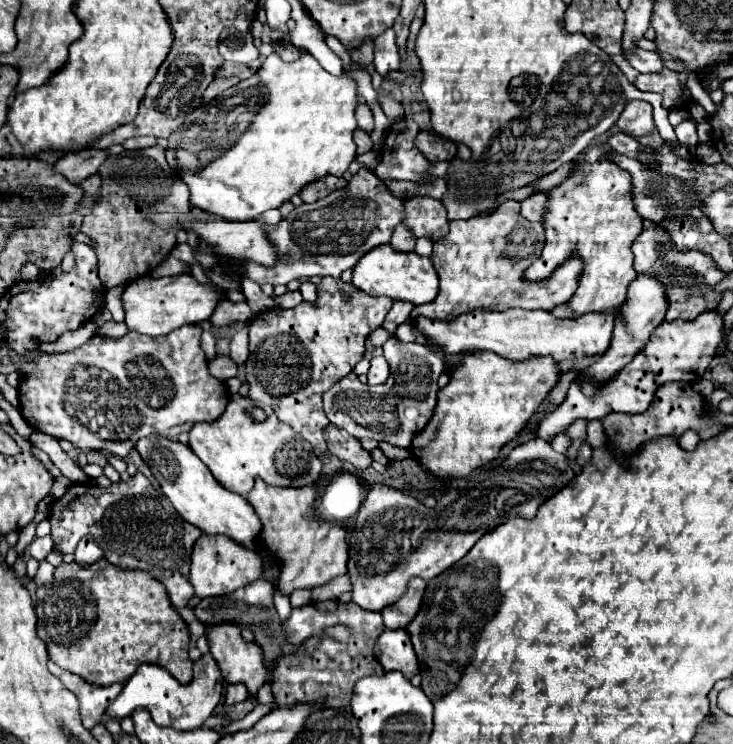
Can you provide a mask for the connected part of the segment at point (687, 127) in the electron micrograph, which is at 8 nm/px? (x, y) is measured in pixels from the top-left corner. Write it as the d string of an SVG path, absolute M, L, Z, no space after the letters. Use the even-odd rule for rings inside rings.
M684 120L682 124L678 124L676 128L676 136L682 144L688 144L688 146L696 146L698 144L698 136L696 136L696 122L692 120Z

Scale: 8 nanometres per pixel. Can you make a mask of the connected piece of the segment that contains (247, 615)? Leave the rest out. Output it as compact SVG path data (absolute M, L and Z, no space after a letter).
M260 578L232 594L226 594L226 596L218 596L218 598L204 598L194 614L198 616L200 622L204 622L206 626L212 626L212 624L222 624L222 622L234 622L236 626L240 628L250 628L250 632L254 634L254 642L262 648L264 652L264 662L266 662L266 668L268 668L268 682L264 682L264 688L260 688L256 692L256 698L258 702L262 704L272 704L274 698L272 698L272 660L284 656L284 654L290 654L294 648L292 644L288 644L288 636L284 636L284 628L282 628L282 620L272 604L272 596L274 596L274 588L272 584L268 584L268 580Z

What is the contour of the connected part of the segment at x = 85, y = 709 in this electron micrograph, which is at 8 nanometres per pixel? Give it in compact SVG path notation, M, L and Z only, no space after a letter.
M52 660L48 662L48 668L52 674L56 674L64 684L66 688L70 688L78 702L80 702L80 716L82 716L82 724L84 728L92 728L96 726L104 714L106 714L106 708L108 704L122 692L124 684L112 684L112 686L94 686L94 684L88 684L84 678L56 666Z

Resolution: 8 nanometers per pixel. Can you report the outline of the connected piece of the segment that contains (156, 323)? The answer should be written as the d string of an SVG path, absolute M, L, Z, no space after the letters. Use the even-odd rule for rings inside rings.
M190 274L168 276L168 278L144 276L140 280L134 280L122 294L128 328L146 336L162 336L184 324L206 322L214 314L218 302L224 298L226 294L220 288L212 284L200 284Z

